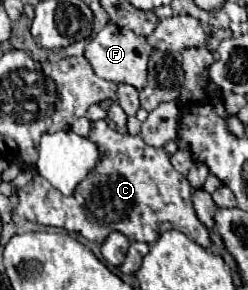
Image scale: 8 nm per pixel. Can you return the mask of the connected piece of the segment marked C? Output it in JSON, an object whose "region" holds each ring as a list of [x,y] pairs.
{"region":[[[105,120],[91,122],[89,138],[101,148],[101,154],[103,154],[101,164],[97,166],[97,172],[93,172],[93,176],[87,176],[77,186],[77,192],[73,196],[63,196],[45,178],[35,176],[31,180],[31,184],[27,184],[23,190],[17,190],[17,196],[19,196],[17,214],[23,212],[23,216],[27,220],[39,222],[43,226],[55,226],[55,228],[65,228],[67,232],[77,232],[91,242],[103,242],[109,232],[117,230],[117,232],[123,232],[125,236],[129,236],[129,240],[153,244],[161,236],[161,232],[175,228],[175,230],[183,232],[185,236],[189,236],[199,246],[203,246],[203,248],[211,246],[209,230],[205,228],[205,224],[201,224],[201,220],[197,220],[197,214],[193,210],[191,186],[189,186],[187,178],[171,166],[169,156],[165,154],[163,148],[153,148],[153,146],[145,144],[141,140],[141,136],[115,132],[115,128],[111,128]]]}

